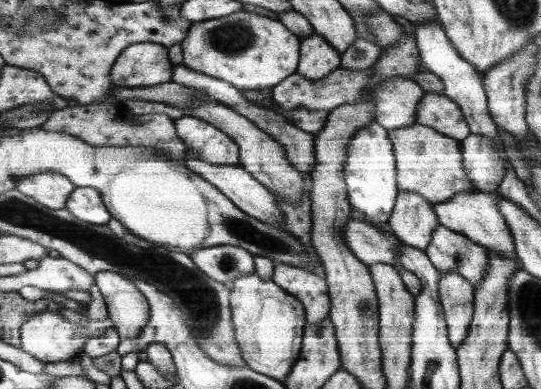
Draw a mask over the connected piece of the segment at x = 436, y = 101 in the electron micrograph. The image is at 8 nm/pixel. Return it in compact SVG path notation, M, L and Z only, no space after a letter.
M426 92L417 110L417 124L431 126L458 141L472 134L459 103L444 94Z

